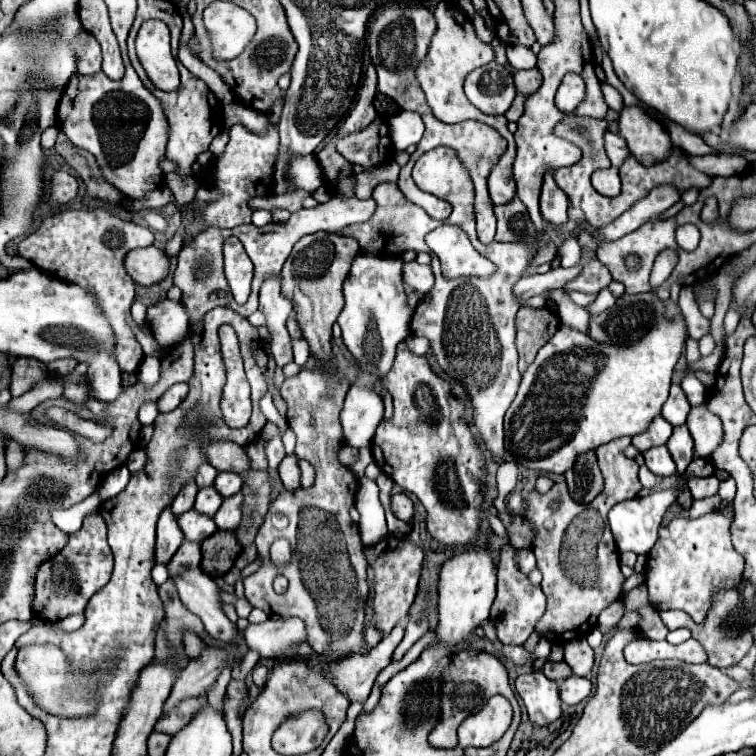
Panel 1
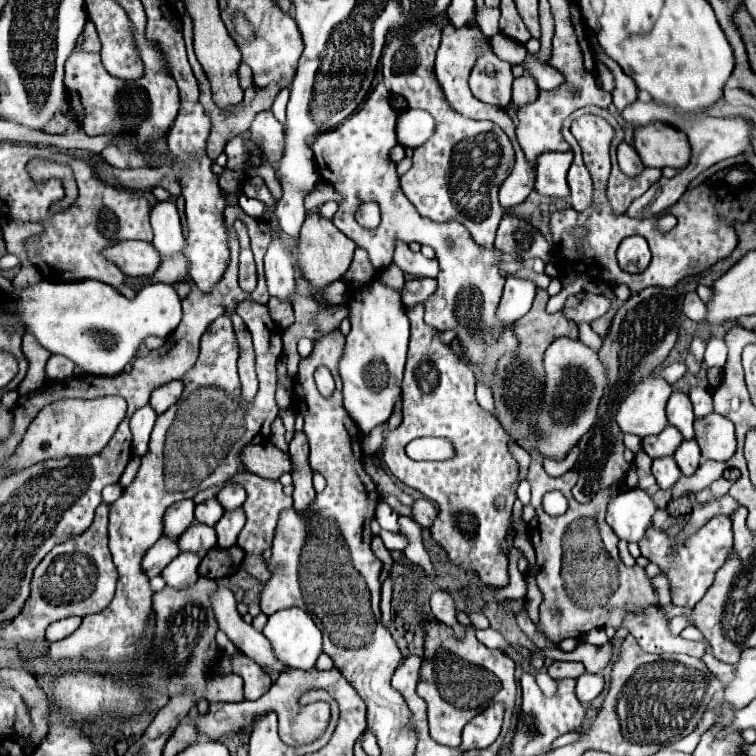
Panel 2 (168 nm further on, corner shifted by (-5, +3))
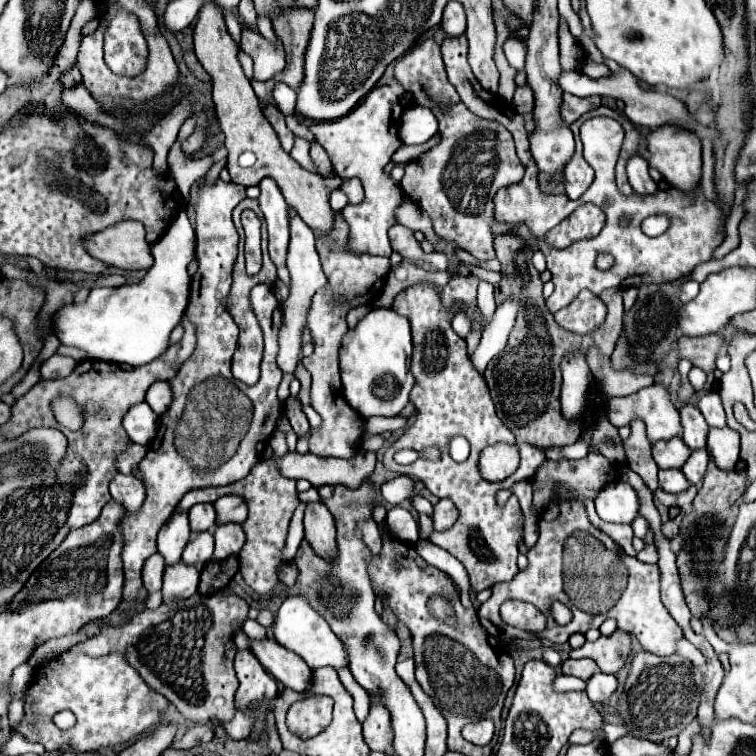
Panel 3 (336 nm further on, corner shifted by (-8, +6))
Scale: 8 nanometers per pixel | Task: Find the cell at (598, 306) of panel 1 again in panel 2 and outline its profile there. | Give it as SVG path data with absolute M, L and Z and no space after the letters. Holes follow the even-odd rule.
M577 293L565 301L563 315L575 323L591 323L609 311L609 299L593 293Z

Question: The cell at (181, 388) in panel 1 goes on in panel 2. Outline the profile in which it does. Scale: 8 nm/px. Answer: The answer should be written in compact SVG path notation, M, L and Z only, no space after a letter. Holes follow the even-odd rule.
M171 381L167 385L159 385L153 393L151 393L151 399L149 399L149 405L155 409L157 415L165 413L171 405L177 403L177 399L181 397L183 393L183 383L181 381Z

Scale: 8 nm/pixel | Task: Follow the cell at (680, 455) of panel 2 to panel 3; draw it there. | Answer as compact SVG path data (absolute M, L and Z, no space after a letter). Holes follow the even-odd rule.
M700 448L688 456L688 460L682 466L682 472L692 484L700 484L704 478L704 472L706 472L706 464L708 464L708 452L704 448Z

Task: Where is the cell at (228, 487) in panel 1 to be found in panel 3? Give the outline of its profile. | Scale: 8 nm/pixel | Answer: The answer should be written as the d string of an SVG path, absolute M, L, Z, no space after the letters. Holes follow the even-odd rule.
M222 496L214 502L216 508L216 522L224 524L224 522L244 522L246 514L248 514L248 506L244 502L242 496Z

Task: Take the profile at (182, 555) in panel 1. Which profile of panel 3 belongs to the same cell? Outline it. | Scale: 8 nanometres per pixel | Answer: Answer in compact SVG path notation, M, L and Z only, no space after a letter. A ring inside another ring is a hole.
M182 560L174 566L166 566L164 570L164 584L162 584L162 598L164 602L176 602L190 598L198 590L200 572L192 564L184 564Z

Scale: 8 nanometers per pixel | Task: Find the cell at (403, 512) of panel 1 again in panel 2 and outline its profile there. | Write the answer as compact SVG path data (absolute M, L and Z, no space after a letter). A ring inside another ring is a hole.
M427 499L415 501L415 505L413 505L413 519L421 527L427 527L429 529L433 525L435 517L437 517L437 509L435 509L435 505L431 501L427 501Z

